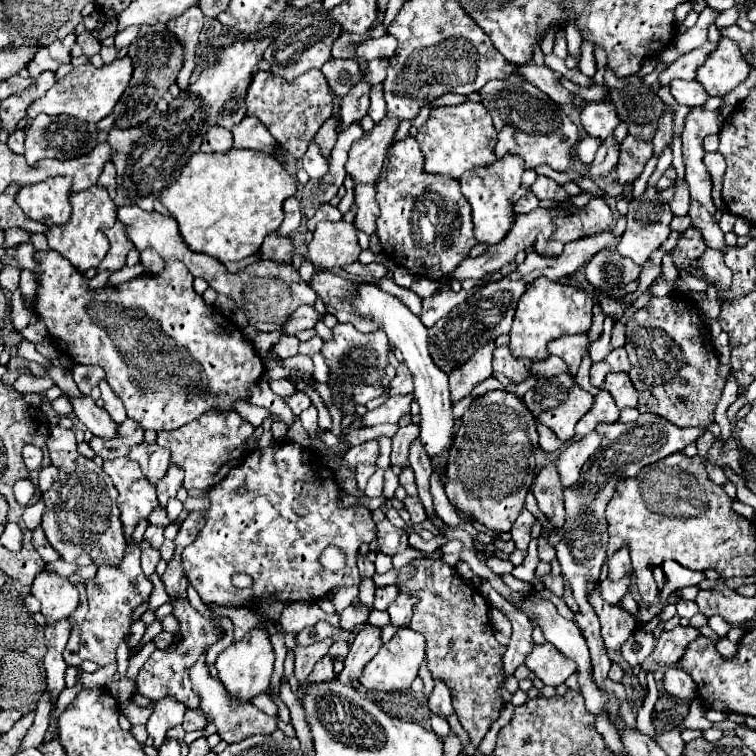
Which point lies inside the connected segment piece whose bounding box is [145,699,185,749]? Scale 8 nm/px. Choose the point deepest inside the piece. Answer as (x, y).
(168, 713)

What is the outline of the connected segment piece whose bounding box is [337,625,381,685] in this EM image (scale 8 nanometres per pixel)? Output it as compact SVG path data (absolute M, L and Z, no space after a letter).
M367 625L357 635L357 639L353 641L353 645L349 649L349 655L345 657L345 667L337 675L337 679L341 679L341 683L345 683L345 685L351 685L351 681L359 681L365 663L369 663L375 657L379 647L381 647L379 627L373 627L373 625L369 627Z

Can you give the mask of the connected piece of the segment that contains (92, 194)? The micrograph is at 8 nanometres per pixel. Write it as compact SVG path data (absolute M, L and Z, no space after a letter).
M93 185L85 191L71 193L71 205L73 205L73 215L71 215L69 223L49 229L47 241L53 251L57 251L65 259L69 259L79 271L87 271L91 267L97 267L109 251L109 241L107 241L105 231L109 227L113 227L117 207L111 201L109 193L101 185Z

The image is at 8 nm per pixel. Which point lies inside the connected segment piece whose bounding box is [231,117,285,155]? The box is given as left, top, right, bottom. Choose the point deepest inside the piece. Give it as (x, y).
(250, 134)

